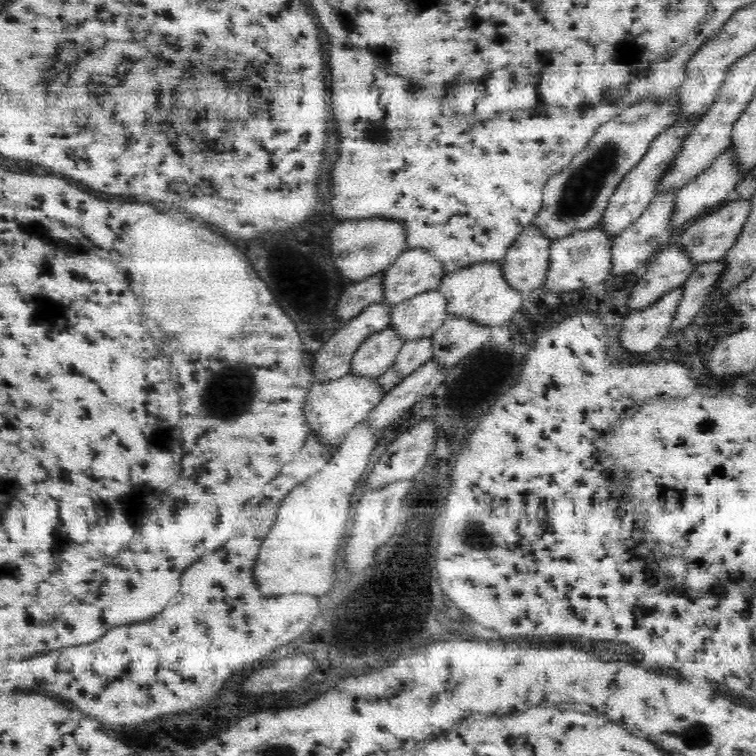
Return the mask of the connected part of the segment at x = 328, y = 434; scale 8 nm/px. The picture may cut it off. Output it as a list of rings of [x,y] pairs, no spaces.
[[[352,373],[322,384],[314,382],[307,396],[303,415],[312,434],[327,448],[337,448],[354,426],[365,422],[368,413],[383,399],[385,391],[375,382],[375,378]]]

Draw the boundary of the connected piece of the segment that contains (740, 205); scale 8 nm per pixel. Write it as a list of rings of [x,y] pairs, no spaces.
[[[750,199],[726,201],[709,214],[689,223],[677,237],[679,246],[681,246],[683,252],[685,252],[696,265],[702,264],[702,262],[712,262],[714,260],[723,259],[728,250],[734,246],[740,232],[742,232],[750,209]]]

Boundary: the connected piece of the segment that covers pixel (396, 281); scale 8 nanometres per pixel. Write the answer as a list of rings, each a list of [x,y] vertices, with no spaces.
[[[406,249],[383,276],[383,301],[390,307],[430,290],[439,290],[445,276],[442,263],[431,252]]]

